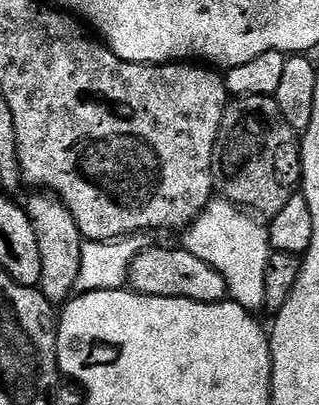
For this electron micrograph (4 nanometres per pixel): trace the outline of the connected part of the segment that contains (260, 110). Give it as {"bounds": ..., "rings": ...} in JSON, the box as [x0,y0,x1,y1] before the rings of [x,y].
{"bounds":[212,95,302,217],"rings":[[[259,95],[236,99],[222,117],[218,143],[219,146],[212,158],[214,187],[224,199],[235,204],[237,208],[255,213],[257,216],[271,217],[286,206],[286,201],[290,201],[292,195],[297,194],[302,183],[301,140],[298,138],[298,133],[290,129],[290,125],[286,125],[286,117],[282,117],[282,109],[278,109],[273,96]]]}

